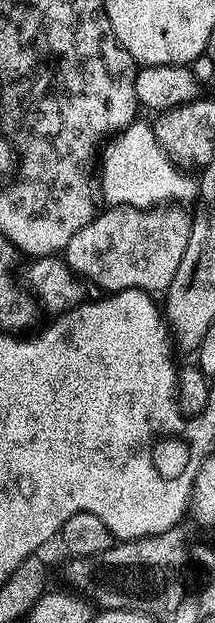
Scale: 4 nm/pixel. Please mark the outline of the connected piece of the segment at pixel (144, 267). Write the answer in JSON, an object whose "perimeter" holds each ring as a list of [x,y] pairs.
{"perimeter":[[[179,204],[156,206],[110,205],[100,211],[79,233],[75,234],[65,248],[63,258],[69,268],[79,276],[99,284],[105,292],[120,292],[123,289],[143,289],[150,294],[159,294],[170,286],[179,263],[183,260],[190,238],[192,215]]]}

